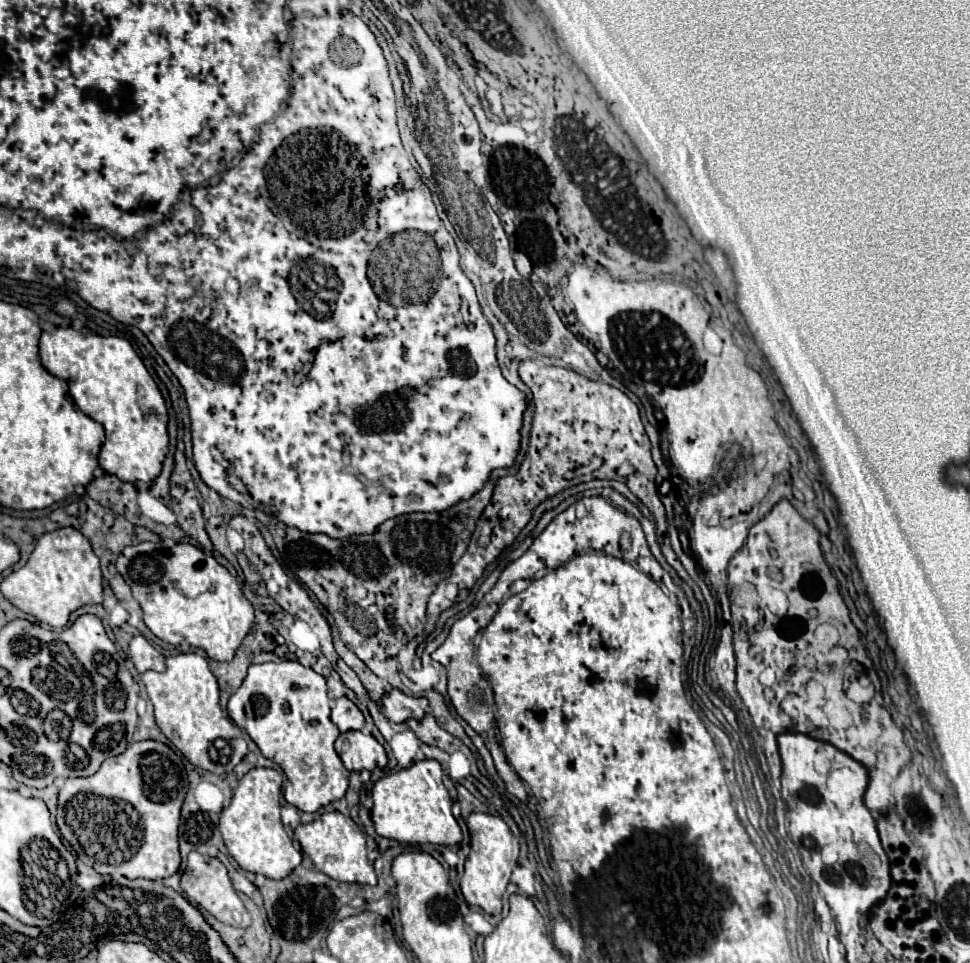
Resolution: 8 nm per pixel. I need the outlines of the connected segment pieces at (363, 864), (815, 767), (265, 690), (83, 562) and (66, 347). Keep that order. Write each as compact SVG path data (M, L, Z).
M337 810L321 814L317 820L309 824L299 824L295 828L295 838L299 840L302 852L305 852L315 868L333 880L339 882L359 882L359 884L377 884L377 876L369 858L367 858L366 836L359 830L359 826Z
M797 732L781 734L777 738L777 744L783 762L781 798L785 800L785 804L789 804L787 808L789 834L801 854L803 866L823 892L831 912L835 914L839 932L847 934L851 930L865 930L869 908L885 898L891 884L889 860L881 846L875 818L863 804L863 794L867 788L867 770L857 760L837 750L835 746L823 744L805 734Z
M291 660L251 664L247 678L229 698L227 712L251 736L261 754L281 766L289 780L283 796L291 806L301 812L317 812L345 796L350 772L333 748L339 730L329 718L327 684L321 674Z
M71 526L45 532L39 538L29 562L1 582L1 592L11 604L35 616L39 622L53 628L63 628L67 626L73 610L85 604L103 602L103 574L99 568L99 558L89 540Z
M58 326L53 332L41 334L41 364L43 368L69 386L69 396L75 400L79 410L99 422L105 428L105 442L99 452L99 466L117 476L123 482L151 482L159 476L163 458L167 454L169 436L167 436L167 406L163 396L147 372L141 358L135 354L133 346L124 337L109 335L99 336L95 333L83 334L71 326Z

